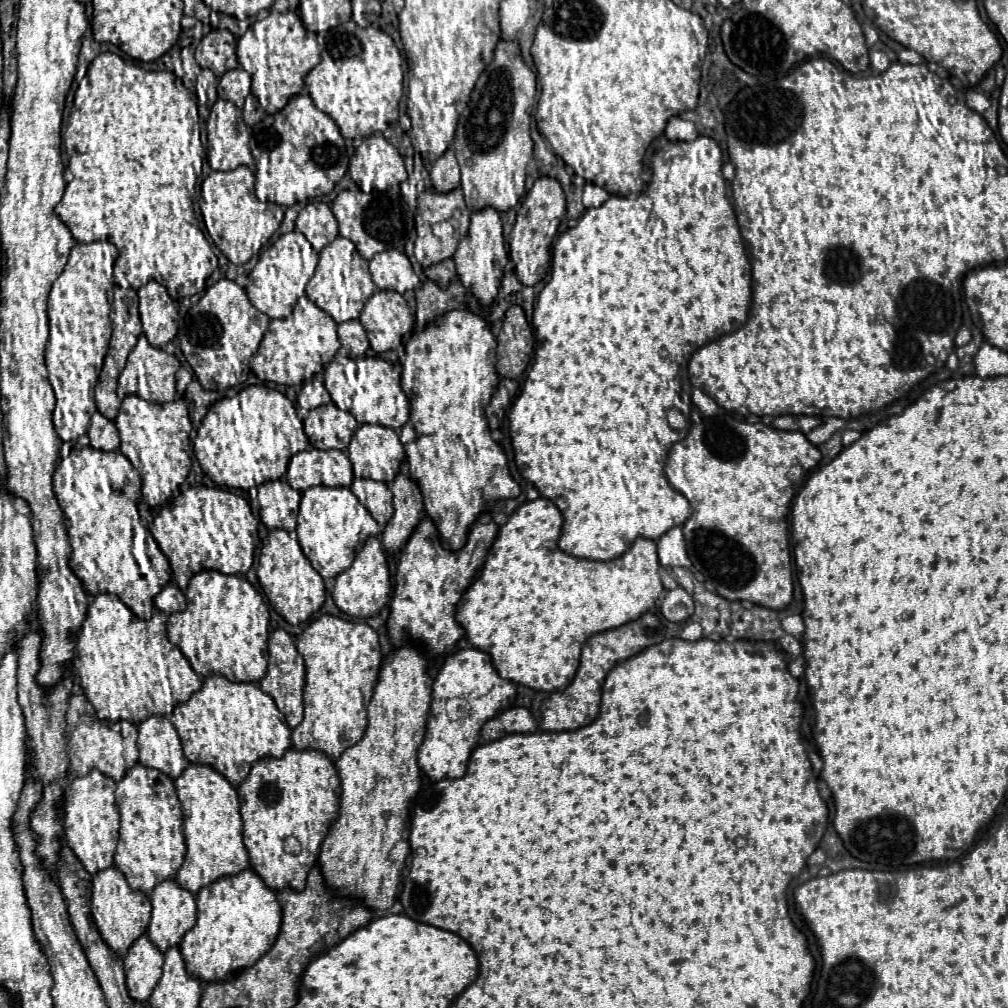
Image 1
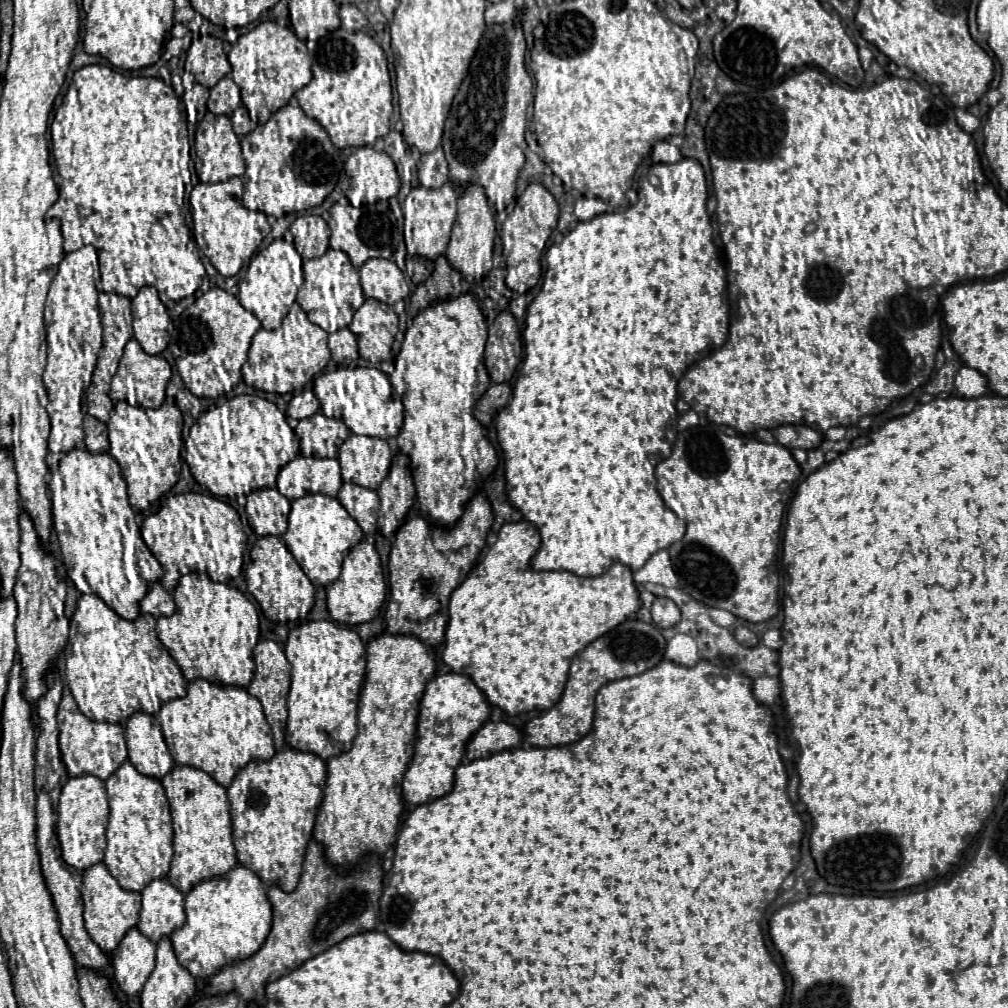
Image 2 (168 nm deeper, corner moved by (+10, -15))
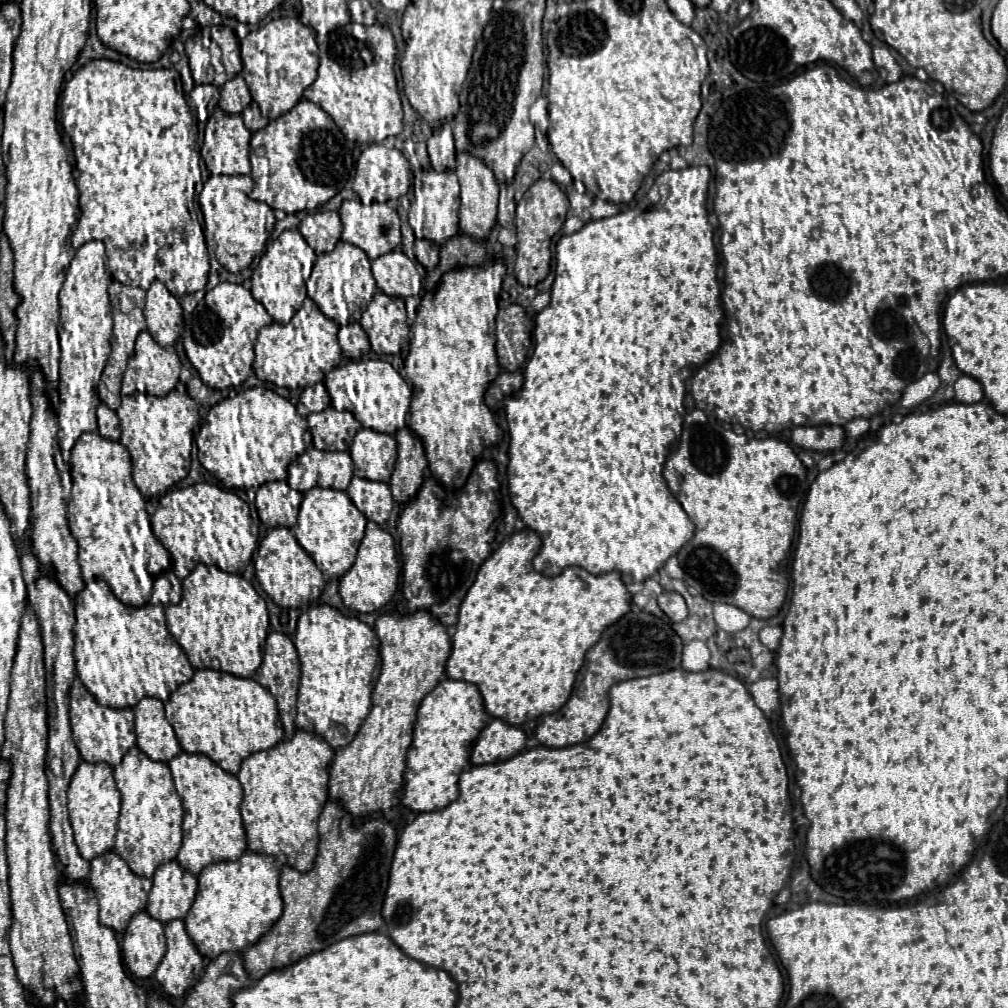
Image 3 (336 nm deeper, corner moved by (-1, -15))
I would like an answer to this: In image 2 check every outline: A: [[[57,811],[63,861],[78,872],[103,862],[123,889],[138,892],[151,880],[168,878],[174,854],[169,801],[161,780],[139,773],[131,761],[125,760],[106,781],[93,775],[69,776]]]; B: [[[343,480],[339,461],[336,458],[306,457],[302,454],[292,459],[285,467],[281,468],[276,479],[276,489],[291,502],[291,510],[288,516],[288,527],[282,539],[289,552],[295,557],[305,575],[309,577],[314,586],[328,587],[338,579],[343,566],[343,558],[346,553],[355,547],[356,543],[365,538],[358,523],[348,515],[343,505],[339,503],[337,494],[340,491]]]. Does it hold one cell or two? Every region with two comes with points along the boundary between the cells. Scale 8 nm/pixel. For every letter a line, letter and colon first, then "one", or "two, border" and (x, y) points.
A: two, border (104, 781), (109, 812), (105, 830), (106, 844), (103, 851), (103, 861)
B: two, border (336, 496), (322, 492), (309, 492), (295, 498), (291, 502)

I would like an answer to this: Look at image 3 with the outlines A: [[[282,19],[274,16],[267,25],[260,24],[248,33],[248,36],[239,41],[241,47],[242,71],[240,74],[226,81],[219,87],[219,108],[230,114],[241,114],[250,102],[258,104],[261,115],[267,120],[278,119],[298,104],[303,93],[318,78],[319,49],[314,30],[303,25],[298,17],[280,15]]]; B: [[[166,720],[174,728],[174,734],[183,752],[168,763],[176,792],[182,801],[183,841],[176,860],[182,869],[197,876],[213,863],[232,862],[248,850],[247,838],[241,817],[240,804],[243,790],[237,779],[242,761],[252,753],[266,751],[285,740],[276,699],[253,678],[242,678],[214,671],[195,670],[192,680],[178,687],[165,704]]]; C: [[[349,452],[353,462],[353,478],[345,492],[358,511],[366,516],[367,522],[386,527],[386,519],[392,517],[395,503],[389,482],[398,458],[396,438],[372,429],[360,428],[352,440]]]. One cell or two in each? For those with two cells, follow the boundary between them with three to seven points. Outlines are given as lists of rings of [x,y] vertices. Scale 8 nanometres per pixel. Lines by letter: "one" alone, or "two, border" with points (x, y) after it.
A: two, border (241, 74), (247, 88), (253, 101)
B: two, border (183, 752), (205, 754), (221, 768), (236, 775)
C: two, border (353, 476), (371, 480), (388, 482)

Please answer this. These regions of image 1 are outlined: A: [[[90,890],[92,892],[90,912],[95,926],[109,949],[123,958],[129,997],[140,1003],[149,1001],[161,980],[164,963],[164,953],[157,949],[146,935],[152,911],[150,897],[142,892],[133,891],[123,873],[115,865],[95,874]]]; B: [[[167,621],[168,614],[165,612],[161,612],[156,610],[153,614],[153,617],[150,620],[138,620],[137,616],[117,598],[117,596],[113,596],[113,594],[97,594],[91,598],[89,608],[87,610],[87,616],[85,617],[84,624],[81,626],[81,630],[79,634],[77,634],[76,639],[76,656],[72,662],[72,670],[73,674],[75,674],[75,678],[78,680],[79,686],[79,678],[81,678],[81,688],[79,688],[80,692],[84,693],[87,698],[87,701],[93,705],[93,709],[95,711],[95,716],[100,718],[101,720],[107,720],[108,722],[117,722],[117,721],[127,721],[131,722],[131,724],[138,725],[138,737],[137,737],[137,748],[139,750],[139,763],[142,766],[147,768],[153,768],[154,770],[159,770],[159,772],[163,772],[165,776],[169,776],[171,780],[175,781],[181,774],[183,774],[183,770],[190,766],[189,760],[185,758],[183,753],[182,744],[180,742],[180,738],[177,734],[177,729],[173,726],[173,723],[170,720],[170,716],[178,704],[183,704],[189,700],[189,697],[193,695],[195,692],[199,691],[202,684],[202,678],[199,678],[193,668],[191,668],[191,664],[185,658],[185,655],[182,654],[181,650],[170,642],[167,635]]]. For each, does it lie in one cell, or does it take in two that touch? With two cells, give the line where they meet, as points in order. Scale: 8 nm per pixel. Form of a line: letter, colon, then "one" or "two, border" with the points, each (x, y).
A: two, border (145, 934), (143, 933), (122, 957)
B: two, border (169, 717), (165, 715), (150, 715), (138, 725)

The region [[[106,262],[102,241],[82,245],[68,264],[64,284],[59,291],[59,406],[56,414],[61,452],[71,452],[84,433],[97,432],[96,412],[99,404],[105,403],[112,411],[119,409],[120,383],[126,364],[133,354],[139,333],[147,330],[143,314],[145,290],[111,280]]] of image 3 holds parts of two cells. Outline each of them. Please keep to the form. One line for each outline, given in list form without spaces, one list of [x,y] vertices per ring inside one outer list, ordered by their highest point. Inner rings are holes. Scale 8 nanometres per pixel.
[[[90,241],[82,247],[79,247],[76,250],[76,255],[72,261],[68,264],[68,268],[66,268],[66,275],[64,284],[62,284],[62,289],[60,289],[60,312],[59,312],[59,319],[60,325],[58,325],[58,335],[59,335],[59,345],[60,345],[60,359],[59,359],[59,384],[58,384],[58,393],[59,393],[59,406],[56,409],[57,420],[58,420],[58,431],[57,431],[57,438],[58,443],[61,449],[61,452],[71,452],[72,447],[76,441],[78,441],[79,437],[84,433],[94,433],[97,432],[98,424],[97,424],[97,408],[99,404],[101,404],[100,396],[98,396],[98,383],[100,382],[100,378],[102,377],[103,370],[106,368],[106,362],[110,357],[111,352],[111,343],[110,338],[113,335],[113,320],[112,320],[112,313],[111,313],[111,304],[109,300],[109,293],[108,293],[108,286],[112,282],[108,271],[106,271],[106,262],[107,256],[105,251],[105,245],[102,241]]]
[[[112,280],[108,286],[109,300],[111,304],[111,313],[113,320],[113,335],[110,338],[111,352],[106,368],[103,370],[102,377],[98,383],[98,396],[100,396],[101,403],[108,405],[112,411],[119,409],[121,404],[121,384],[122,377],[126,371],[126,364],[129,357],[133,354],[135,348],[135,341],[139,333],[147,330],[146,320],[143,314],[145,307],[146,293],[140,287],[131,287],[122,285],[118,281]]]

